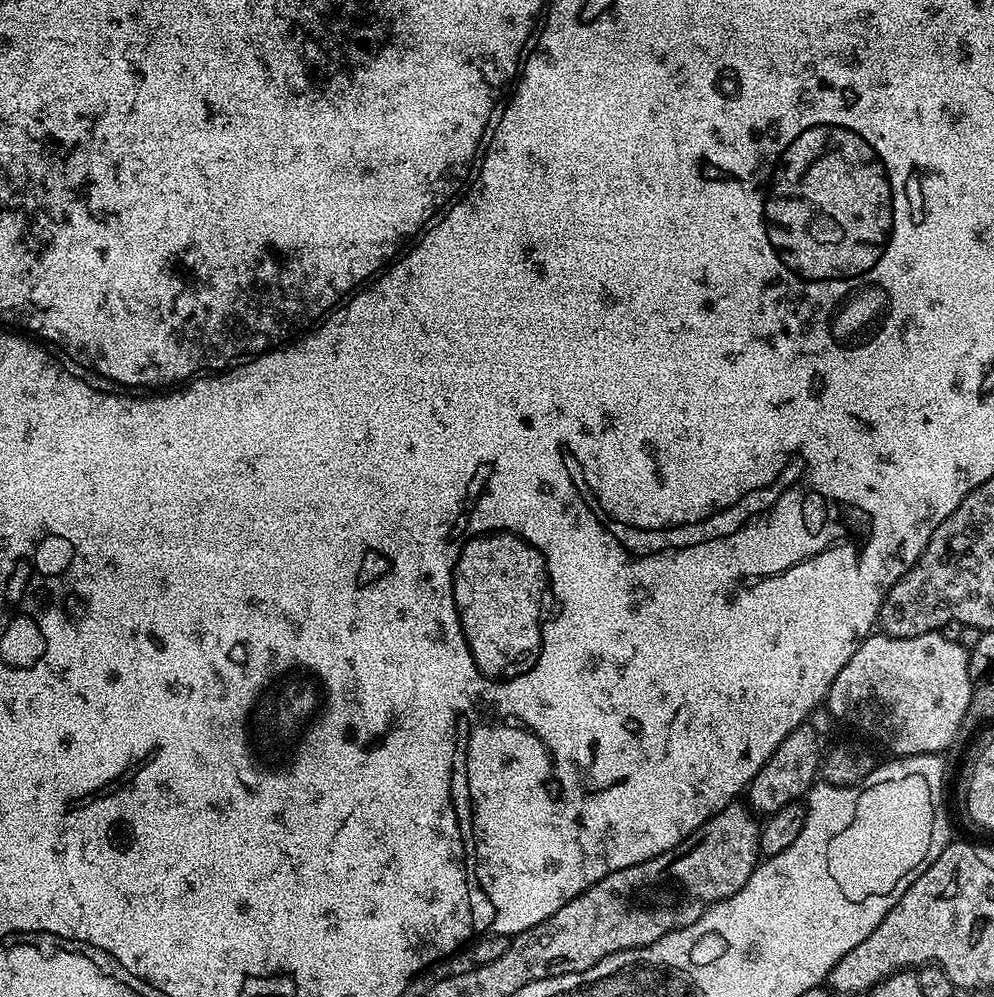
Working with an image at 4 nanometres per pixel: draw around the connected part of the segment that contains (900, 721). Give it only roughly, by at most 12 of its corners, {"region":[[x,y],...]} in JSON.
{"region":[[865,637],[826,708],[893,757],[965,727],[968,649]]}

